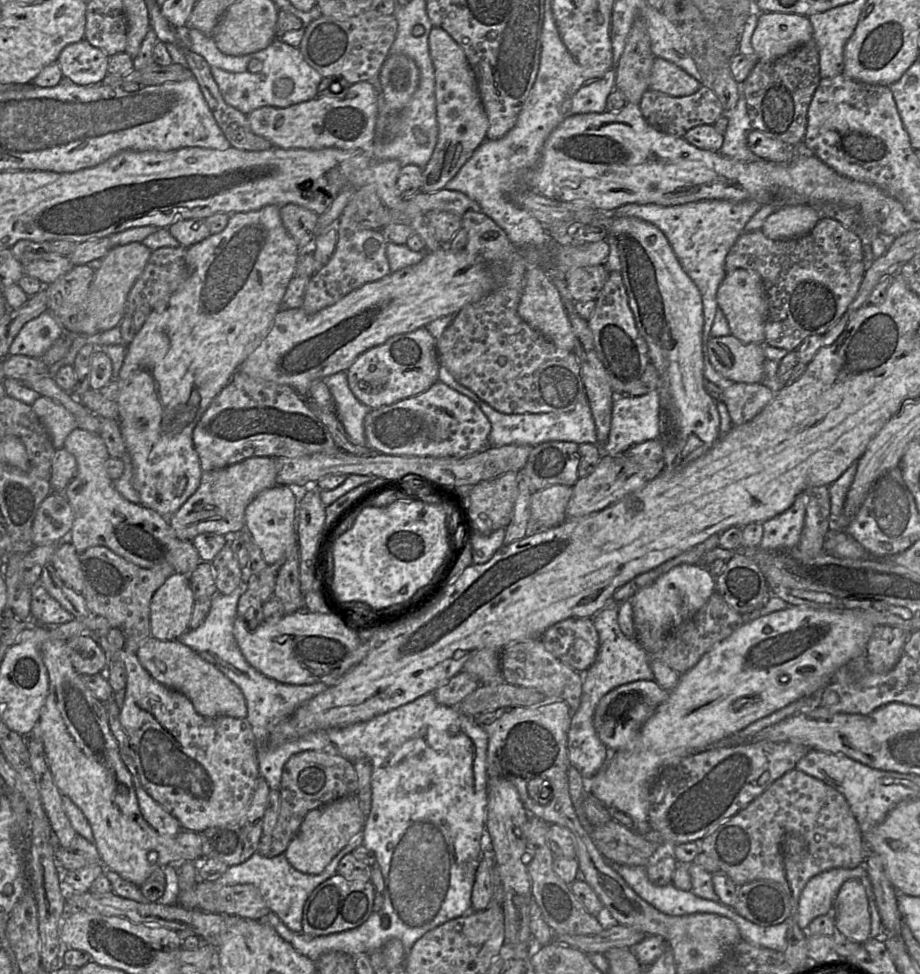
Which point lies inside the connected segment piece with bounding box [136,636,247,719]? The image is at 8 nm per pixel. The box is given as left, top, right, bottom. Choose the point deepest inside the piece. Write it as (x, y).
(171, 663)

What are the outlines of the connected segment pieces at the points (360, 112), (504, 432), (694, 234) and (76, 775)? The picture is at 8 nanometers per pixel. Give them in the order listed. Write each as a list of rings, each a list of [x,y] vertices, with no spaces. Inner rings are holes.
[[[371,82],[353,84],[338,96],[316,97],[288,108],[264,106],[247,115],[252,132],[268,140],[273,147],[309,150],[371,150],[377,118],[378,91]]]
[[[442,365],[439,366],[438,381],[466,396],[480,408],[491,424],[488,447],[502,447],[505,445],[529,445],[533,447],[549,441],[567,441],[578,445],[582,443],[597,444],[595,423],[587,398],[580,402],[574,410],[565,413],[504,414],[496,411],[469,389],[459,384]]]
[[[702,200],[697,202],[690,202],[682,205],[674,206],[661,206],[657,204],[636,204],[629,203],[622,205],[613,211],[609,212],[608,220],[606,221],[606,228],[608,228],[608,222],[615,217],[635,217],[645,222],[651,223],[658,227],[669,241],[674,253],[676,254],[683,269],[691,280],[696,285],[702,301],[703,312],[703,326],[702,326],[702,339],[701,349],[703,355],[703,375],[704,379],[709,380],[720,389],[726,389],[733,385],[734,382],[723,377],[718,373],[710,364],[707,353],[707,342],[710,335],[710,329],[715,317],[715,312],[718,308],[716,301],[716,292],[719,284],[723,280],[726,272],[724,268],[725,258],[733,246],[737,238],[744,232],[744,226],[752,215],[761,207],[761,203],[756,200],[744,200],[740,202],[727,201],[727,200]]]
[[[48,639],[41,646],[41,653],[48,671],[49,689],[31,737],[41,739],[57,788],[87,818],[105,868],[139,887],[156,868],[185,861],[201,862],[204,845],[201,833],[182,828],[175,835],[161,835],[143,818],[132,776],[121,759],[104,704],[86,687],[82,675],[73,667],[67,640]]]

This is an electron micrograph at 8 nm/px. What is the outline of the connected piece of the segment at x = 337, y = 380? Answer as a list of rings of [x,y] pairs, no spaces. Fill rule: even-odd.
[[[346,372],[335,373],[322,381],[332,394],[335,413],[350,441],[357,446],[366,446],[364,418],[370,409],[361,404],[349,389]]]

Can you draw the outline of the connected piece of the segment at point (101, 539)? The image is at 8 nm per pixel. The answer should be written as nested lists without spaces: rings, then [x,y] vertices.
[[[76,428],[65,439],[63,448],[74,455],[77,463],[77,471],[63,493],[70,502],[74,514],[73,526],[68,539],[79,554],[90,547],[105,546],[142,568],[150,569],[159,565],[170,565],[175,573],[187,576],[198,566],[201,559],[193,543],[179,539],[170,526],[168,518],[141,504],[126,500],[115,489],[114,481],[108,476],[106,470],[106,462],[110,456],[100,434]]]

